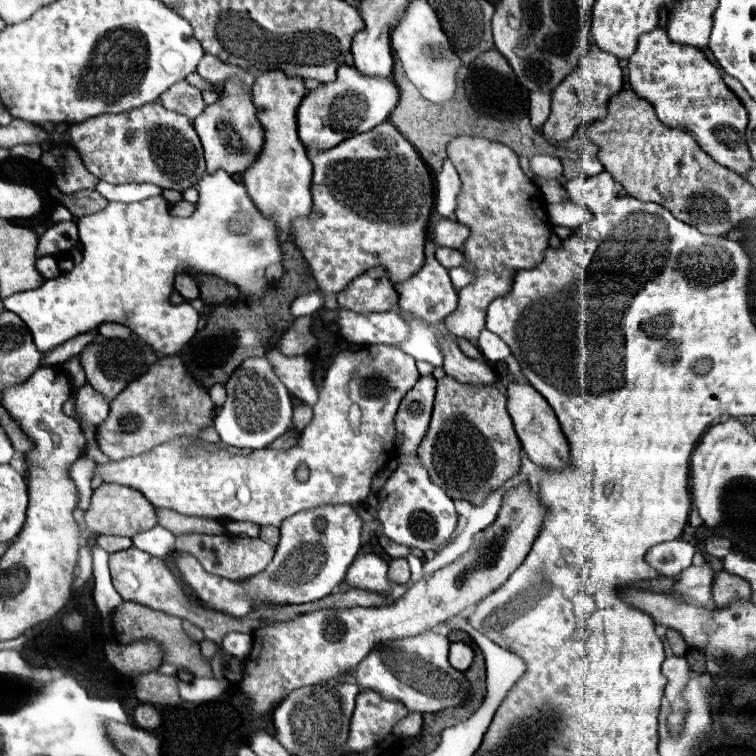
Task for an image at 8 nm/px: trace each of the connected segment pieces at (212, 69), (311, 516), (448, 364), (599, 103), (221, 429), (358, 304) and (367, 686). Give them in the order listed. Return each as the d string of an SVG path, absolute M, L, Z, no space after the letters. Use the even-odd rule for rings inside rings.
M204 54L204 56L202 56L202 60L200 60L196 72L198 72L204 80L212 82L214 86L220 86L220 84L222 84L228 76L232 76L232 74L238 74L238 76L244 80L244 84L248 84L248 86L254 84L254 76L252 76L252 74L246 74L246 72L242 72L240 68L236 68L236 66L232 66L232 64L226 64L226 62L218 60L218 58L212 56L212 54Z
M328 504L314 510L304 510L292 514L280 526L280 544L276 548L274 560L264 572L252 576L244 582L232 582L222 576L208 574L196 560L180 560L178 566L182 578L196 590L196 594L214 610L244 618L252 610L256 598L272 600L278 604L302 604L316 602L328 596L344 578L360 550L362 520L352 506Z
M450 338L440 340L440 350L444 356L444 372L464 384L492 384L496 380L494 370L486 360L472 360L462 354L462 350Z
M596 44L588 48L588 54L580 62L580 66L566 76L566 80L552 92L552 112L546 124L542 126L542 134L546 134L552 140L568 140L580 132L580 128L594 124L602 120L608 112L608 100L612 98L614 92L622 90L622 70L618 66L618 58L600 52Z
M256 356L244 360L240 368L226 382L228 398L222 408L218 408L214 418L214 428L220 440L228 446L260 450L270 446L278 436L282 436L292 424L292 398L286 386L276 376L268 356Z
M364 272L338 294L338 304L354 312L386 312L398 302L398 292L386 272Z
M432 630L420 636L378 644L350 672L350 676L364 690L374 690L386 700L404 702L408 712L438 712L452 708L458 706L468 694L468 682L464 680L464 674L454 670L448 662L448 638Z

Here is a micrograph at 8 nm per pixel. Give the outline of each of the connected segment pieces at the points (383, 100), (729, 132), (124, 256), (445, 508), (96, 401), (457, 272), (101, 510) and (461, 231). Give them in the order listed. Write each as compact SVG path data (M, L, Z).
M340 66L338 78L332 84L320 84L308 92L298 108L298 136L306 150L326 150L346 138L372 130L388 120L392 108L398 102L398 90L392 78L368 78L354 66Z
M656 28L654 32L640 36L638 50L628 64L628 80L632 90L652 104L664 126L688 132L718 164L744 178L748 176L754 162L746 146L746 108L736 94L728 90L718 68L708 62L702 50L676 44L664 30Z
M226 172L204 174L198 182L198 204L196 212L190 218L178 218L169 212L169 204L162 195L134 202L108 202L108 206L96 214L84 216L78 220L78 232L82 242L82 262L74 266L70 272L64 272L52 280L46 280L36 290L26 290L12 294L4 300L6 310L14 310L34 336L34 344L40 352L48 352L54 346L96 330L104 322L118 322L140 332L142 340L150 344L159 356L174 356L185 346L198 330L198 312L190 304L172 306L168 302L174 278L180 272L188 274L206 274L222 278L228 284L234 284L242 296L246 298L262 298L268 286L258 286L258 282L250 282L250 274L264 270L274 262L282 262L282 250L278 244L278 234L274 222L264 218L256 206L250 202L246 188L242 182L234 180Z
M420 462L400 464L386 480L386 484L378 490L377 500L377 518L384 526L384 534L408 548L418 548L422 552L436 550L448 542L450 534L456 528L458 514L454 510L454 502L438 484L430 480Z
M84 384L76 394L76 412L78 412L78 418L84 420L89 426L92 426L94 431L97 430L98 424L102 420L106 420L108 416L108 408L110 408L110 402L100 396L90 384Z
M464 266L452 268L452 270L450 270L450 278L452 278L454 288L456 288L456 290L460 290L460 288L464 288L466 284L470 284L470 280L474 278L472 274L474 274L474 272L468 272L468 268L464 268Z
M100 484L92 494L92 502L90 508L84 512L84 520L94 534L114 534L132 538L134 534L156 526L156 508L134 488L120 484Z
M442 218L434 228L432 228L432 240L436 246L444 246L444 248L454 248L460 250L464 240L468 238L470 230L466 226L460 226L454 220L446 220Z

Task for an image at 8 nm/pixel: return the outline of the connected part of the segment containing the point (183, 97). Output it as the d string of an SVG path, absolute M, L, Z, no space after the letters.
M186 80L176 82L172 88L168 88L168 92L164 92L164 96L160 96L164 108L184 114L186 118L196 118L202 110L204 110L204 100L198 88L190 86Z

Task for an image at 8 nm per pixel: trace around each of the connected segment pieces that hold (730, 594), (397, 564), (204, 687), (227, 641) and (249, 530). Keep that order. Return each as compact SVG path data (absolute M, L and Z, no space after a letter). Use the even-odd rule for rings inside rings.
M720 570L714 578L714 602L718 608L724 608L728 606L732 600L740 600L740 598L750 598L752 600L752 586L742 580L740 576L734 576L734 574L728 574L724 570Z
M398 558L398 560L390 560L388 564L388 580L392 580L394 584L406 586L410 582L410 568L406 558Z
M194 678L192 682L178 682L180 698L186 702L202 704L218 698L229 688L227 680L217 680L215 678Z
M240 632L226 634L222 640L222 648L238 660L246 660L248 652L252 650L252 634L240 634Z
M226 522L226 532L256 538L260 534L260 526L252 524L252 522Z

